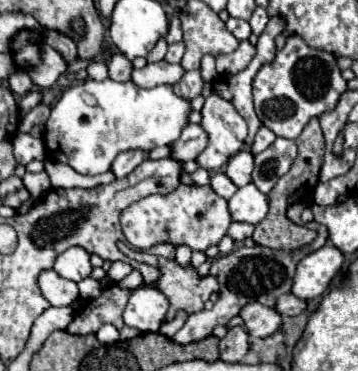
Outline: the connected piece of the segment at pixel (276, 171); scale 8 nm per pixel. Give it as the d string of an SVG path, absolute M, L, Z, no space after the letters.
M277 138L265 152L255 156L253 184L263 194L267 194L275 186L275 182L291 168L295 158L297 158L295 142L287 138Z

